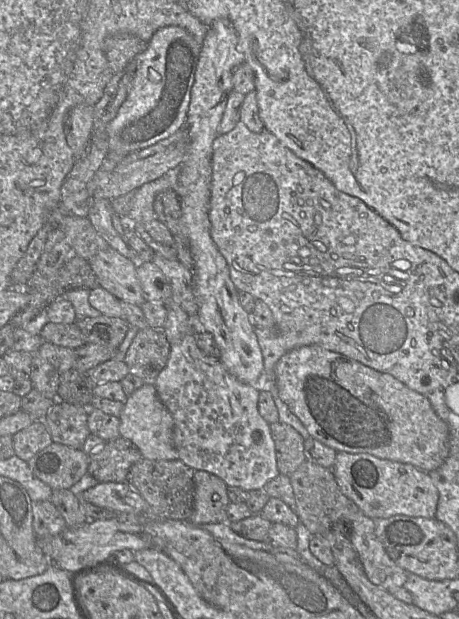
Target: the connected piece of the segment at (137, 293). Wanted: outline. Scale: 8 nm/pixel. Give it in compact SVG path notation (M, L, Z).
M112 247L88 260L99 285L117 297L137 306L146 300L137 277L137 261L127 258Z

